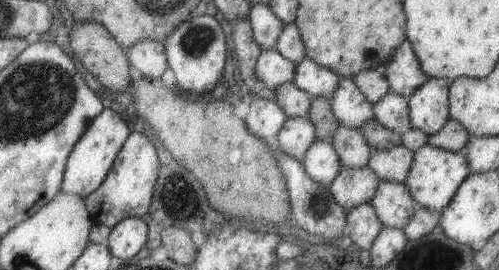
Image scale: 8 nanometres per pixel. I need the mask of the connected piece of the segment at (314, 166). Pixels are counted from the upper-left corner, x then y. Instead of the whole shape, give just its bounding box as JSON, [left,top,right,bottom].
[301,140,341,188]

